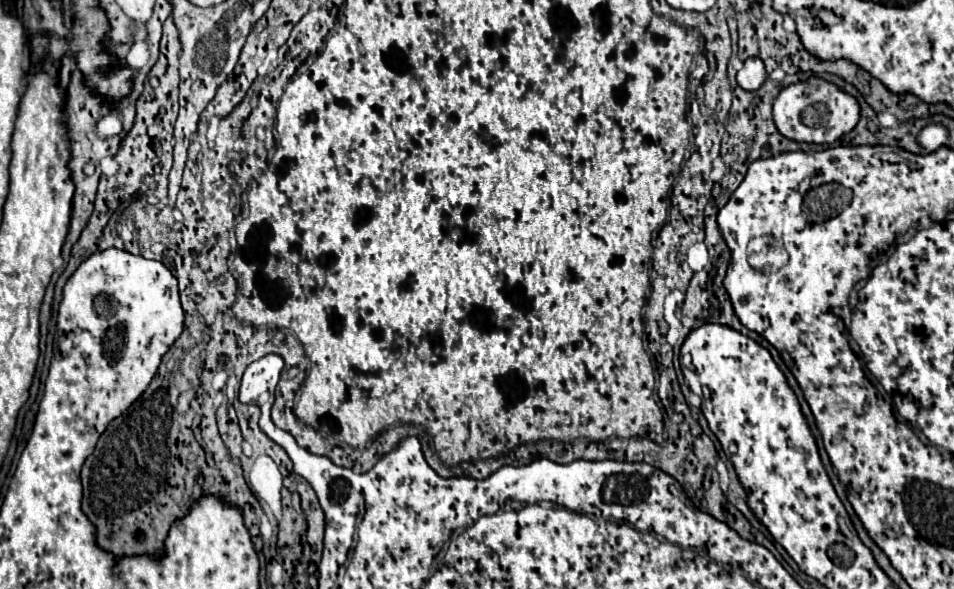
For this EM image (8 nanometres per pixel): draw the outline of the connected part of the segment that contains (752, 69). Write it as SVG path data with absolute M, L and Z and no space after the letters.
M760 58L744 60L742 68L736 74L736 80L744 90L758 90L762 82L766 80L766 70L764 70L762 60Z

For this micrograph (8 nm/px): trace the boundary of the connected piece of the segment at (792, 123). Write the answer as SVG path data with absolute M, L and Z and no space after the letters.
M810 76L804 82L790 84L780 90L774 100L774 122L782 136L796 142L814 142L814 144L832 144L840 136L848 134L860 118L860 104L854 96L842 92L832 82Z

